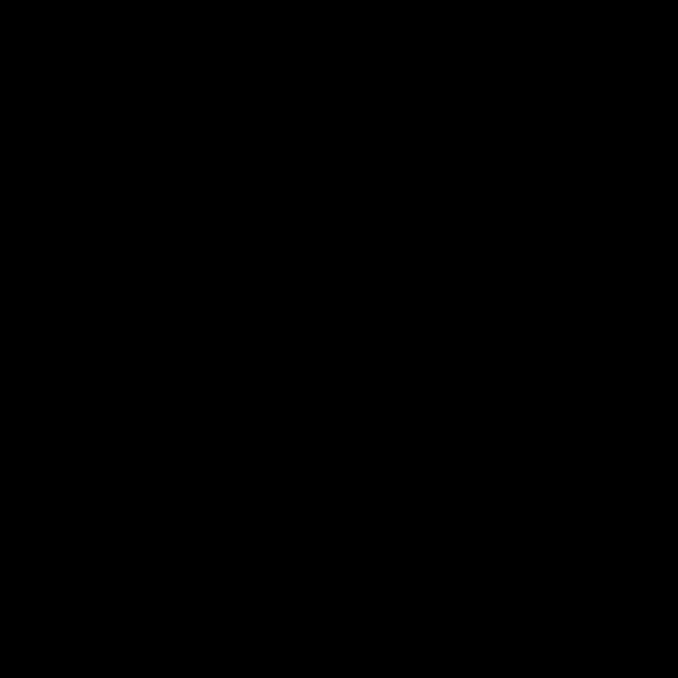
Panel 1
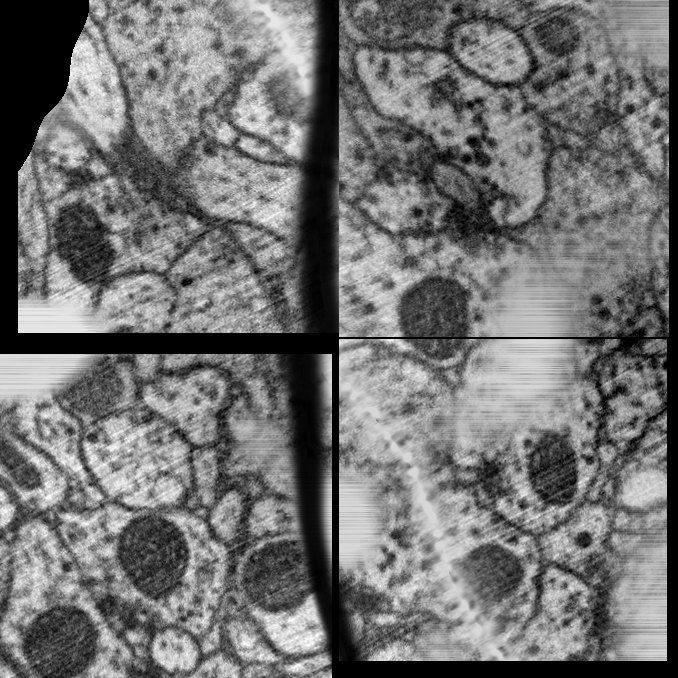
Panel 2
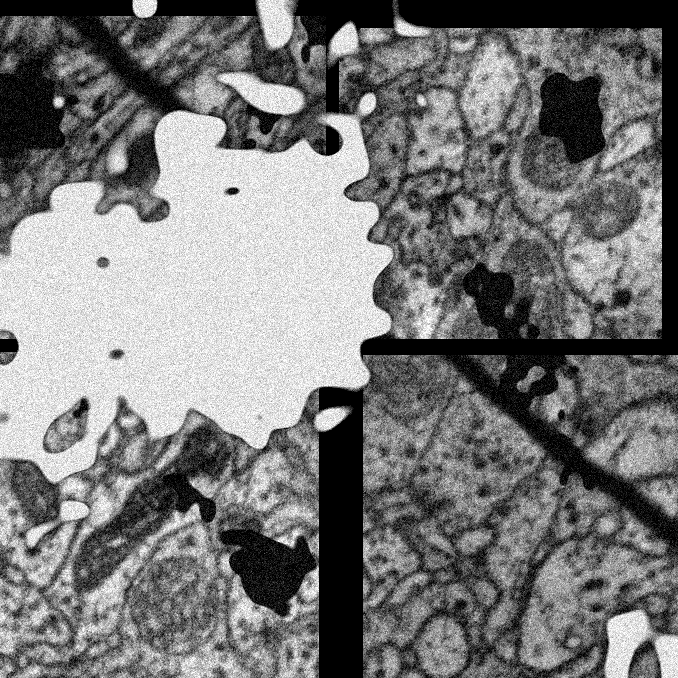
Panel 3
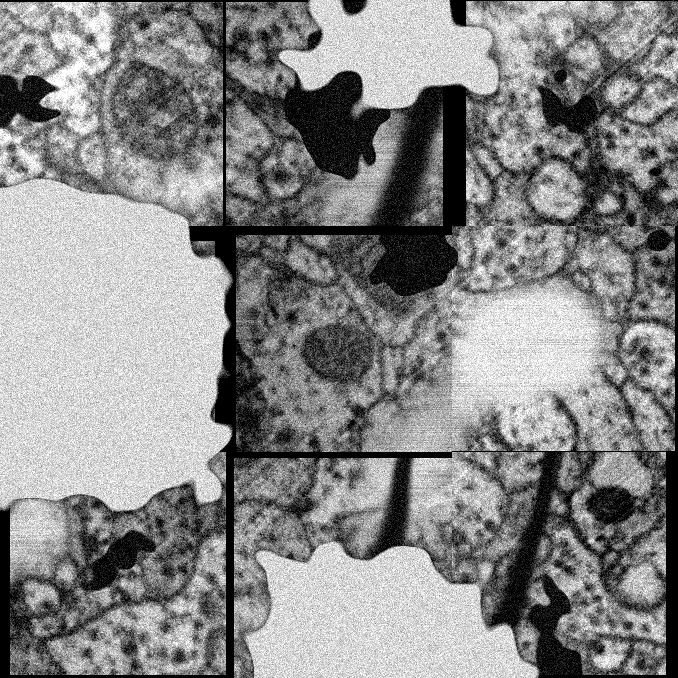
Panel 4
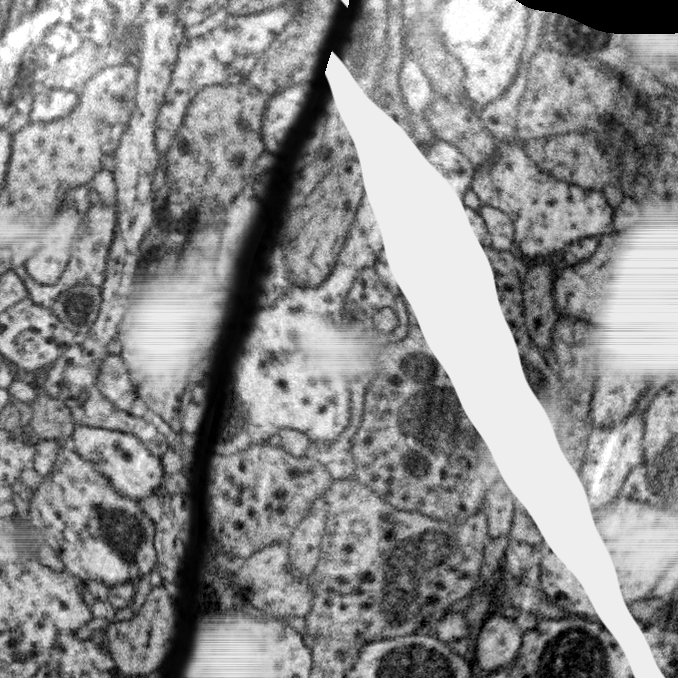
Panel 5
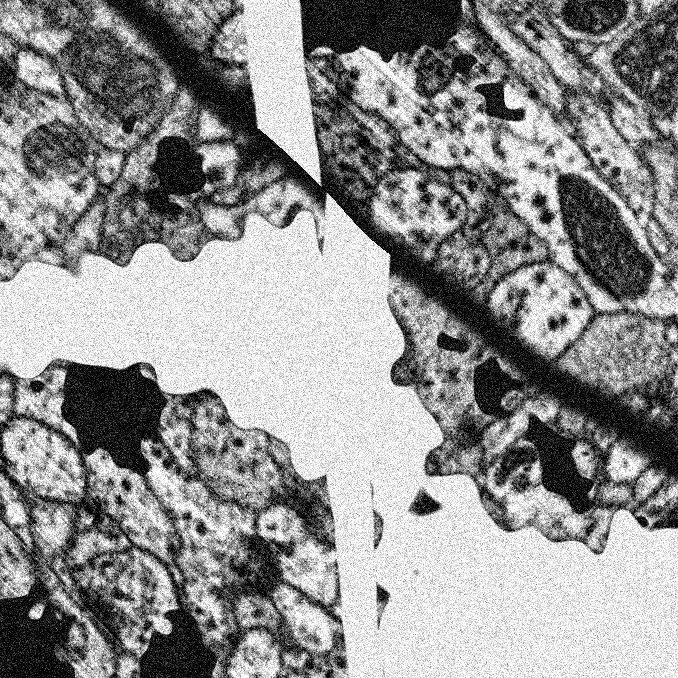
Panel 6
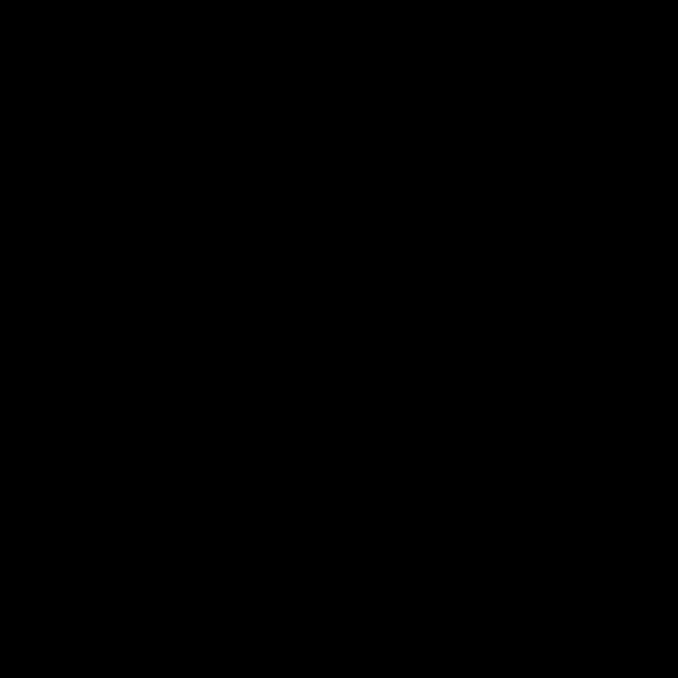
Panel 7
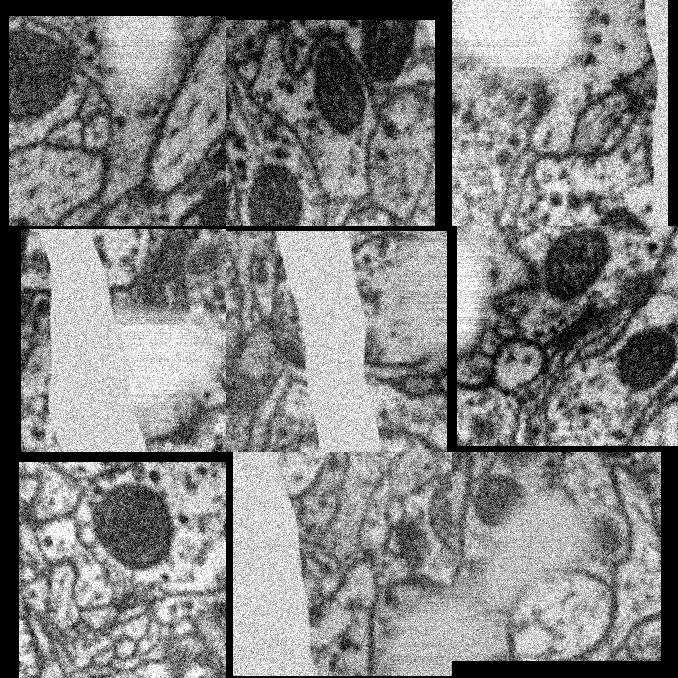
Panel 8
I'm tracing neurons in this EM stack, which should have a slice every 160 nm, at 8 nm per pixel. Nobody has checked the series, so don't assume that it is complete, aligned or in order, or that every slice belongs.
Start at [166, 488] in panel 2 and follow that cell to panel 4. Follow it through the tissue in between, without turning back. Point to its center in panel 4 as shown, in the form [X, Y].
[529, 423]

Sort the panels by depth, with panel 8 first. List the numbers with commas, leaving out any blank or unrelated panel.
8, 2, 5, 3, 6, 4

